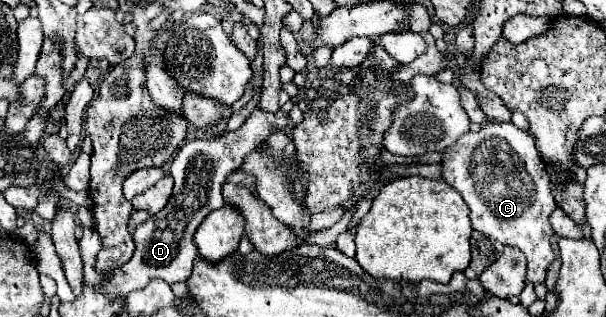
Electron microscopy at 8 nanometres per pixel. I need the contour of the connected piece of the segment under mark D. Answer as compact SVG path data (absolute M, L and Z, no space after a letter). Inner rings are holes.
M256 107L246 117L242 127L232 133L218 135L214 139L186 141L170 165L170 175L174 177L174 193L162 211L158 211L154 217L150 217L148 221L140 223L134 229L132 237L136 243L136 251L126 265L114 269L110 275L100 275L94 269L94 257L102 249L100 247L102 241L94 229L84 227L84 235L78 241L80 253L84 257L84 285L100 287L106 293L106 297L116 301L116 299L124 299L130 291L144 289L148 285L148 281L154 277L164 279L168 285L186 281L192 273L194 257L198 253L198 249L194 245L194 233L208 213L212 213L214 209L220 209L224 205L224 199L220 195L224 179L242 165L246 153L252 153L268 137L268 133L286 131L288 123L290 123L288 113L284 113L284 111L266 113L260 107Z

